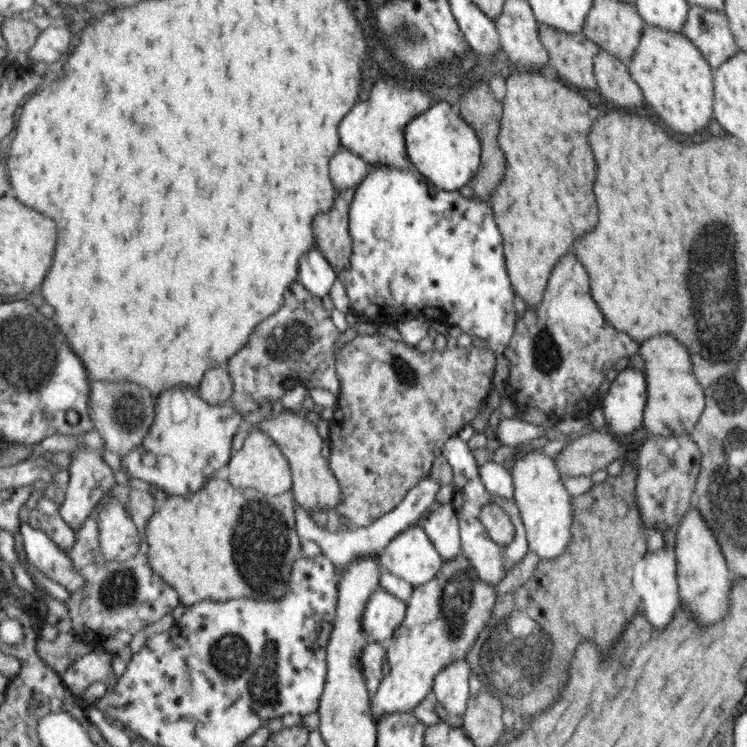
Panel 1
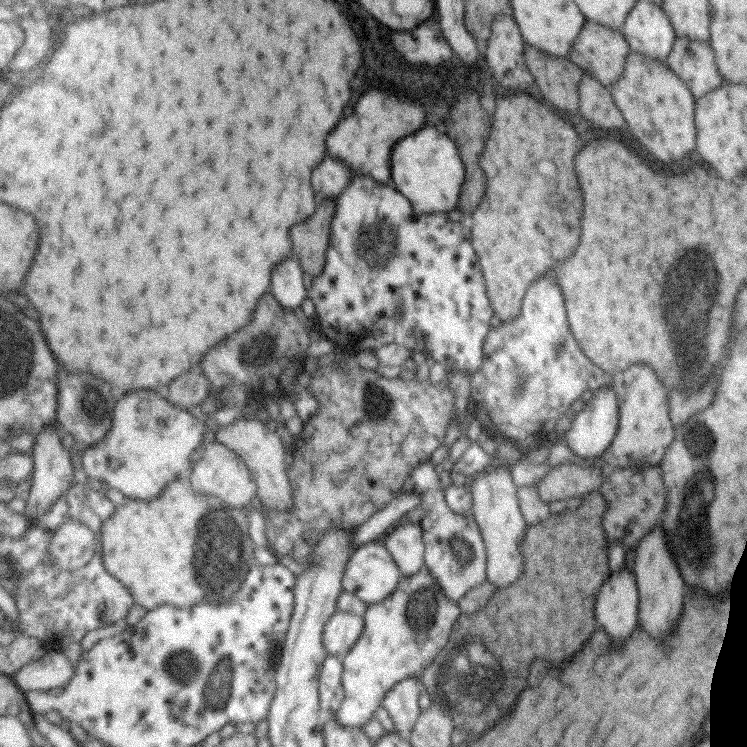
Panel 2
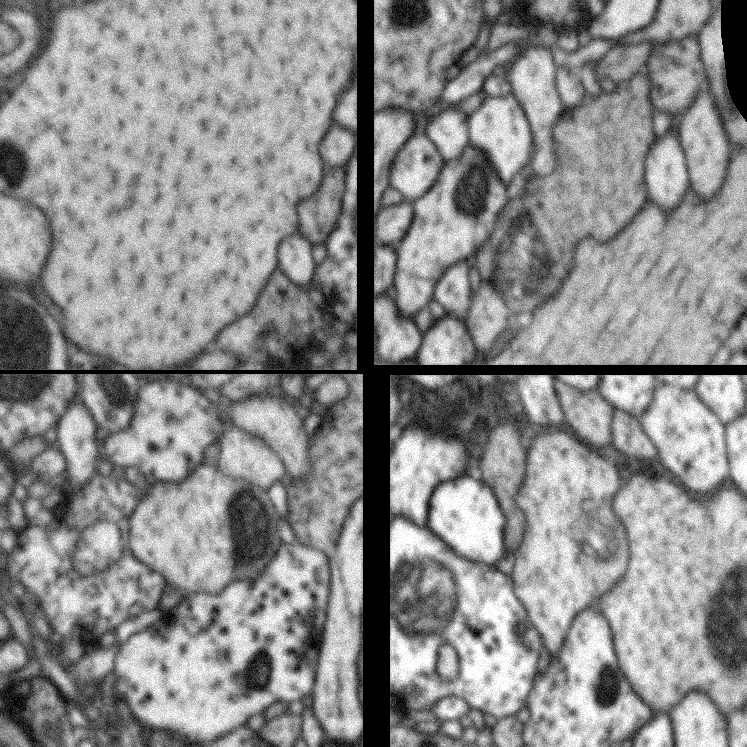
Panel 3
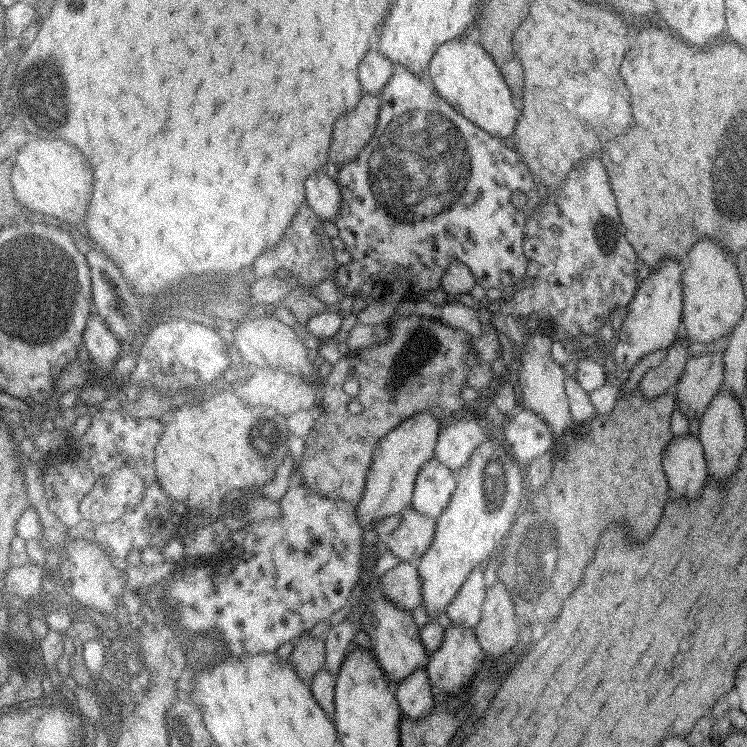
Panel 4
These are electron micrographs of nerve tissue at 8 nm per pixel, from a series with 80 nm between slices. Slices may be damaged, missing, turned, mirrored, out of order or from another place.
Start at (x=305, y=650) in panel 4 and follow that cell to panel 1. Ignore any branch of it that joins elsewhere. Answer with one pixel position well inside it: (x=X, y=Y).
(x=285, y=745)

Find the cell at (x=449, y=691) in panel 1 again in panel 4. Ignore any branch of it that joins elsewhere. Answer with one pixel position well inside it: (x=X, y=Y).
(x=468, y=609)

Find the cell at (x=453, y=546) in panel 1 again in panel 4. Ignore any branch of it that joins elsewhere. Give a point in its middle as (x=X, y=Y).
(x=458, y=442)

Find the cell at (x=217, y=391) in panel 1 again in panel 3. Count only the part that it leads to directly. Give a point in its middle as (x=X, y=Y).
(x=216, y=365)

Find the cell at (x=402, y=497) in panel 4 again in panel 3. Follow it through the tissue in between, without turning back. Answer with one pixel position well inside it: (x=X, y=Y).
(x=337, y=699)

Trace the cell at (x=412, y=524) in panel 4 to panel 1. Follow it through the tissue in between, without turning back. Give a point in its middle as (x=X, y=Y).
(x=385, y=613)

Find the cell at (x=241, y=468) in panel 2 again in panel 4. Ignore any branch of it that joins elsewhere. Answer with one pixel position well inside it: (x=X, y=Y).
(x=263, y=387)

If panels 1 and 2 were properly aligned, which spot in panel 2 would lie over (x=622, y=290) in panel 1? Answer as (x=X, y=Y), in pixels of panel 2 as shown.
(x=594, y=324)

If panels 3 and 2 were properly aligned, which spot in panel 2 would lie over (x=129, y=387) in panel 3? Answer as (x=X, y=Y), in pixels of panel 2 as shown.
(x=107, y=393)

